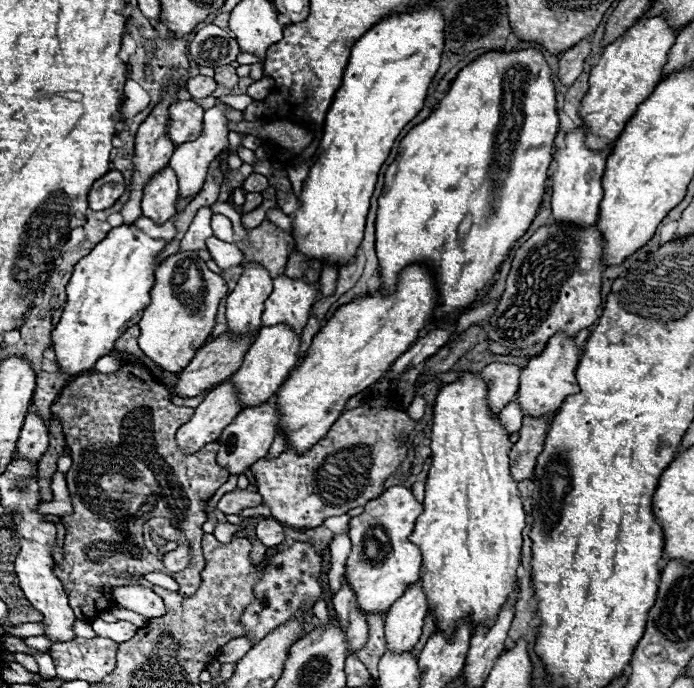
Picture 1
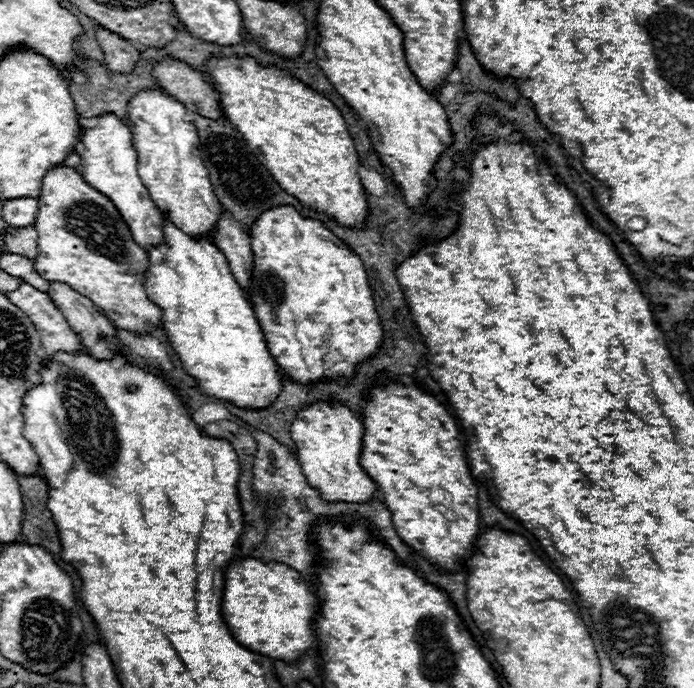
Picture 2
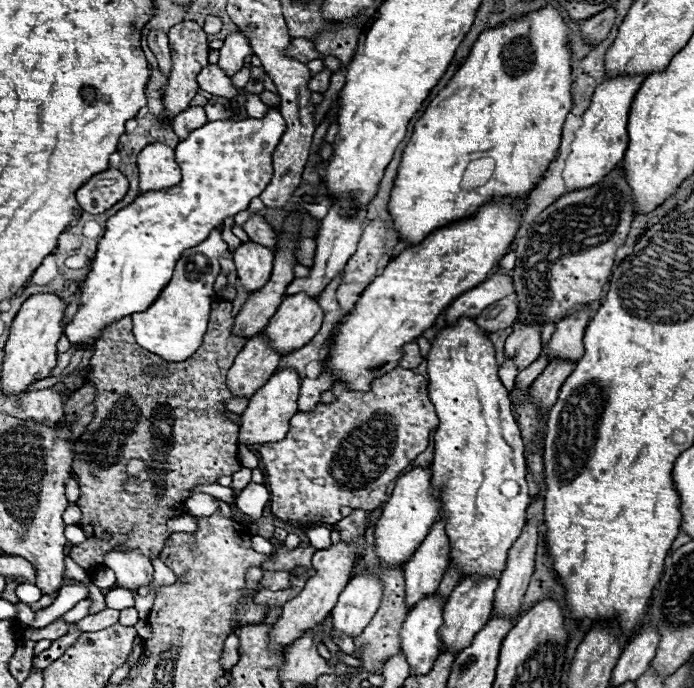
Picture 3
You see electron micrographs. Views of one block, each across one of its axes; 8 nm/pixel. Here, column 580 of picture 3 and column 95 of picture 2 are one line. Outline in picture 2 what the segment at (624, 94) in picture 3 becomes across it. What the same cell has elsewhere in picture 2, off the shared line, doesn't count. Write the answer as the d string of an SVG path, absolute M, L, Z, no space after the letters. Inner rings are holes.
M100 114L98 124L94 128L80 126L80 174L82 178L92 186L98 188L104 196L110 196L118 212L122 212L122 218L126 224L130 224L130 232L134 232L134 240L146 246L158 246L162 244L162 218L160 210L156 208L154 200L150 198L146 186L142 184L138 176L138 156L132 148L132 134L126 124L114 114Z

